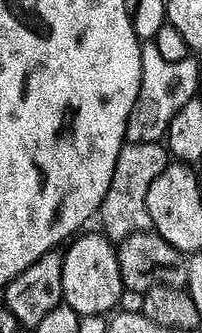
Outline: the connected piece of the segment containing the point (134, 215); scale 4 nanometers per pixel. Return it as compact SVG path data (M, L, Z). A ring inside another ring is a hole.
M128 141L122 145L112 172L111 185L103 203L97 212L100 219L100 228L104 236L113 241L120 241L135 233L145 233L152 230L151 215L147 210L147 190L155 176L169 164L169 153L164 144L152 141L151 143L135 143Z

